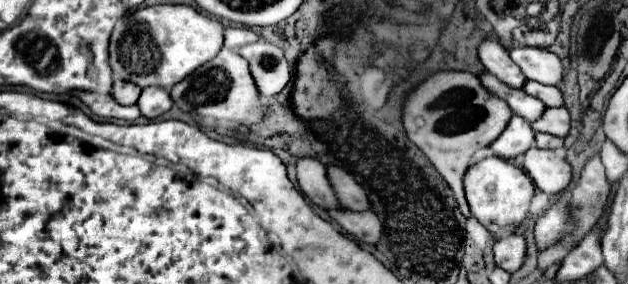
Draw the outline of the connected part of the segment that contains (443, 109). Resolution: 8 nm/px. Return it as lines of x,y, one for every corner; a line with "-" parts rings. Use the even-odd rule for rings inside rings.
441,71
431,75
409,93
403,107
407,137
429,157
439,175
453,189
459,203
463,197
463,175
469,167
471,155
477,149
491,145
499,133
503,133
511,117
511,107
501,97
485,89
477,75
467,71
-
429,99
437,99
437,103
429,107

